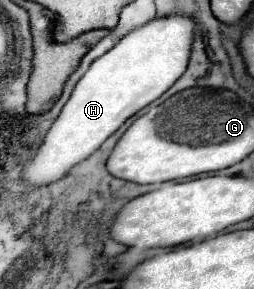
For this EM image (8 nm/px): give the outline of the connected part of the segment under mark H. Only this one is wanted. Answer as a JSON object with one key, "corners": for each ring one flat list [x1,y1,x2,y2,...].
{"corners":[[168,16,146,22,124,36,110,52,94,60,90,70,74,86,68,102,50,126,40,148,24,166,24,186,40,188,58,182,70,172,70,168,92,156,130,116,160,98,186,72,190,48,192,20,186,16]]}

